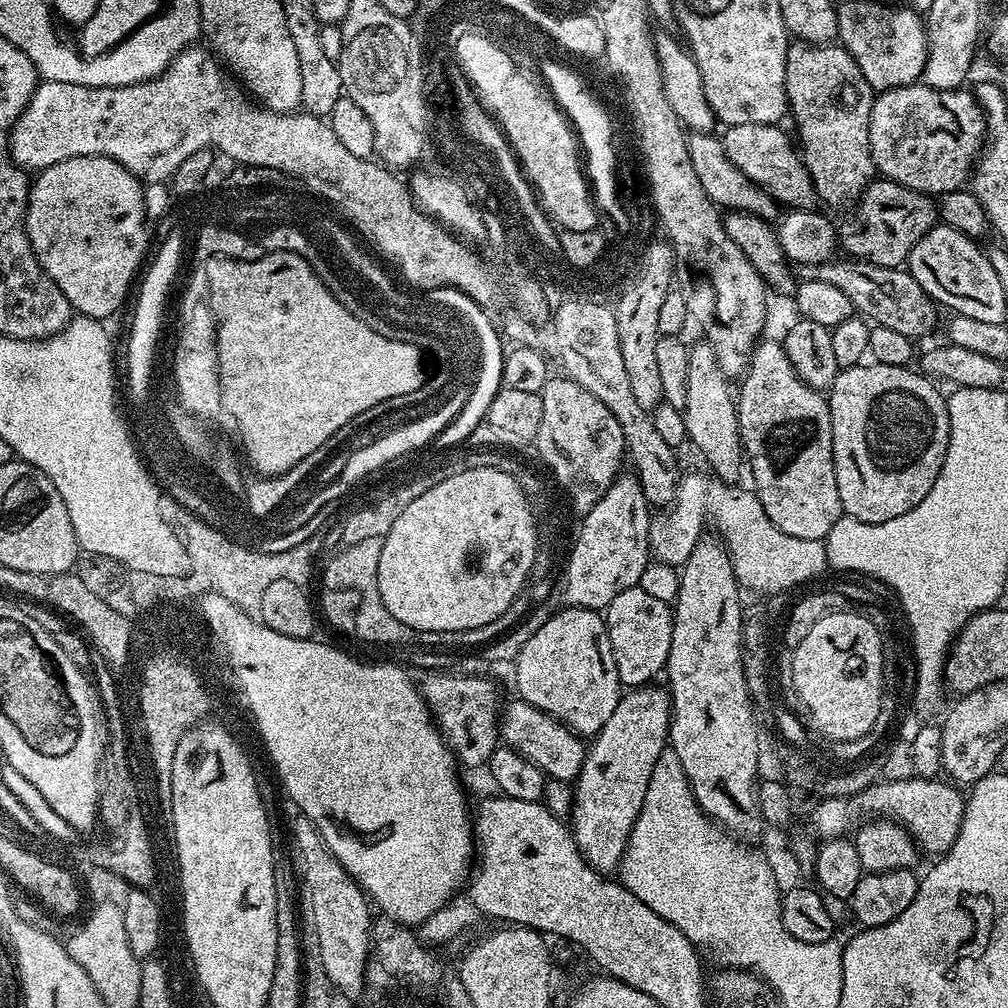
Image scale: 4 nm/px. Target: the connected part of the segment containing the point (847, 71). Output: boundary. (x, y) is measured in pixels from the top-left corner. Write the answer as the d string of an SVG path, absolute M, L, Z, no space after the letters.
M803 42L789 43L788 53L786 54L786 78L784 79L784 89L788 95L788 107L790 109L791 119L796 119L796 132L800 135L798 138L798 151L804 157L804 165L812 179L812 185L816 187L817 197L824 200L832 208L840 208L843 204L847 206L855 205L860 198L860 193L868 187L874 176L874 165L872 162L872 151L870 150L870 110L874 99L874 89L862 78L858 66L854 62L852 55L845 50L839 43L830 44L806 44Z

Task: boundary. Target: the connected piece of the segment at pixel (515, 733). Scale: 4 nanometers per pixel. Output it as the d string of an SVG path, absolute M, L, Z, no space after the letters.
M513 698L509 704L507 701L503 705L500 713L500 740L503 747L513 748L518 754L534 762L534 766L543 770L547 779L572 782L580 774L586 751L585 741L562 721L538 710L538 706L530 706L530 702Z

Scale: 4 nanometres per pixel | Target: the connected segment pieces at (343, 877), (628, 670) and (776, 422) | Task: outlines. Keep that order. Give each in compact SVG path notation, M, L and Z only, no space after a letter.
M300 821L296 826L296 844L301 852L300 858L305 870L305 881L310 887L310 898L313 899L326 974L330 982L345 996L359 997L364 988L364 971L374 919L373 913L368 913L369 897L365 896L364 889L342 866L342 862L334 858L334 854L320 837L320 831L311 821Z
M634 587L622 590L606 609L606 623L610 634L610 646L614 650L614 662L618 666L618 678L625 689L647 685L656 675L665 671L670 654L673 609L666 602L658 602L646 590Z
M767 338L761 339L752 351L752 361L739 384L740 393L736 392L734 399L740 441L752 471L750 484L762 502L762 510L778 530L794 538L824 540L834 522L844 515L834 474L827 399L798 378L786 358L783 343L775 344Z

